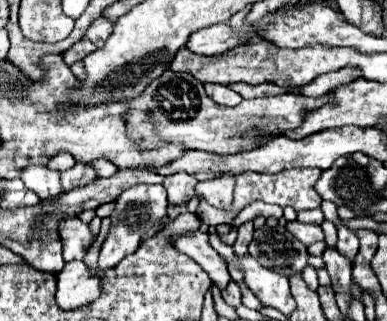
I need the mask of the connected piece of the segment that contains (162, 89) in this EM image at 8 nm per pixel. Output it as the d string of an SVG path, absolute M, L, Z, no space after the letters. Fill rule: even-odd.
M166 70L160 78L150 82L150 86L144 90L134 100L124 100L128 106L126 112L126 130L128 138L136 142L138 150L152 150L160 148L162 144L182 144L190 150L202 150L202 152L212 152L212 154L234 154L234 152L246 152L254 150L256 146L262 146L268 138L280 136L288 130L296 130L304 122L304 114L310 110L316 110L326 104L334 104L330 96L320 96L320 98L306 98L306 96L296 96L296 94L282 94L282 96L270 96L270 98L254 98L254 100L242 100L236 108L226 108L214 104L206 92L202 82L198 82L190 74L178 74L172 70Z

